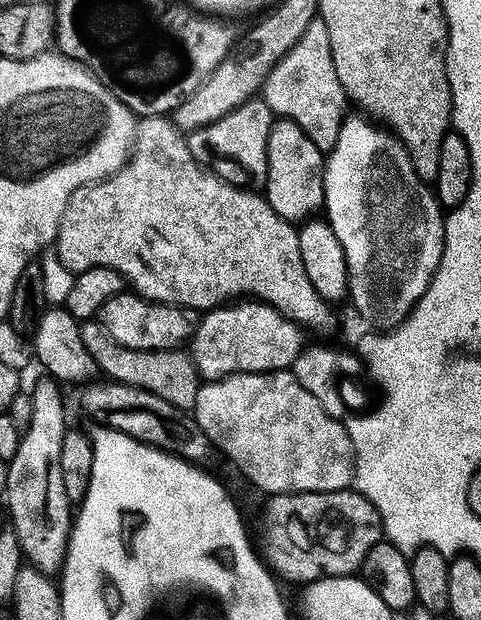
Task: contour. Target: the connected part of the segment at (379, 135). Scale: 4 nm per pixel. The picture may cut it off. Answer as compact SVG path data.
M350 116L343 121L340 128L340 136L325 159L324 192L326 193L326 205L324 207L324 218L325 221L330 223L332 232L336 232L336 240L340 240L340 244L344 248L344 256L348 264L348 276L350 277L349 301L354 301L354 306L358 309L359 316L370 325L367 327L373 328L378 332L385 332L399 326L410 314L410 311L413 310L414 305L424 296L424 292L428 288L428 284L432 280L432 276L442 259L444 240L446 239L446 224L443 207L439 206L433 189L423 182L422 177L414 171L410 153L402 147L402 142L398 138L395 138L389 129L375 124L369 117L357 117L353 118L353 116Z

